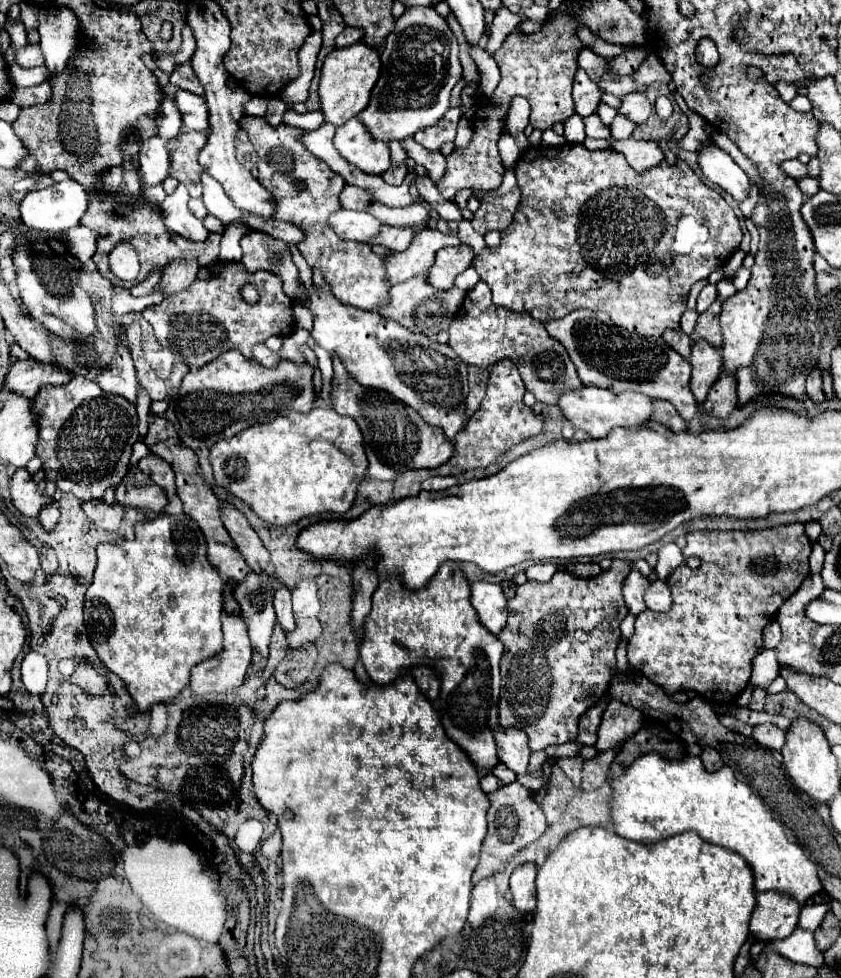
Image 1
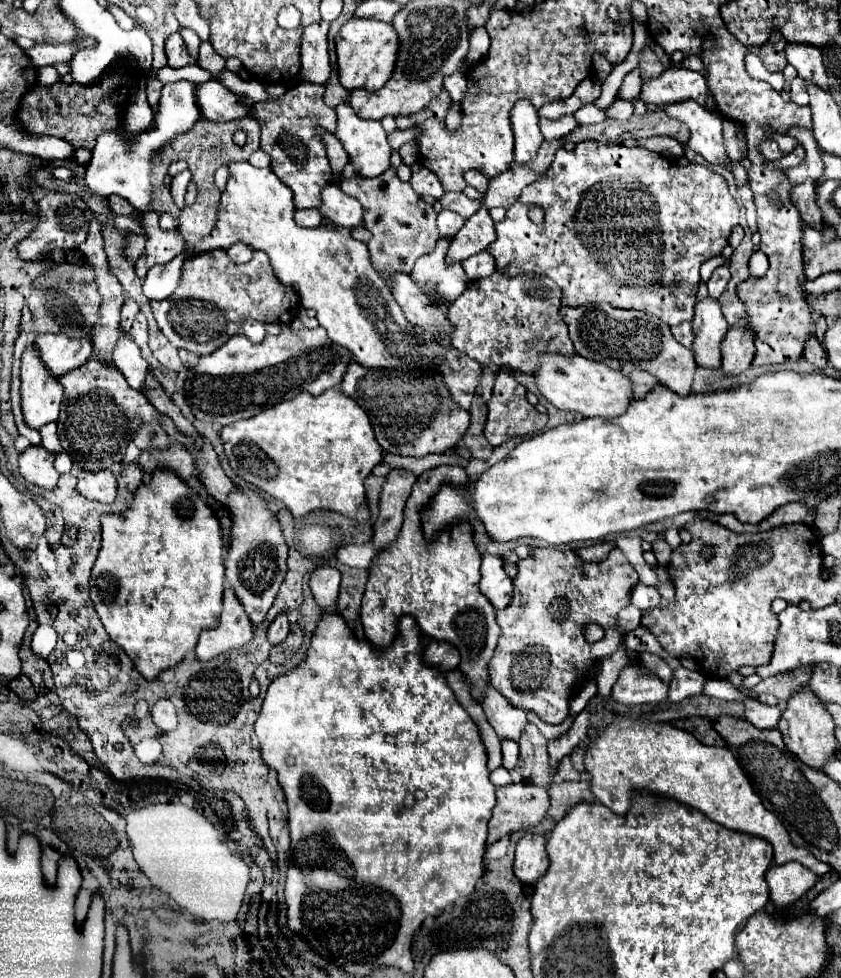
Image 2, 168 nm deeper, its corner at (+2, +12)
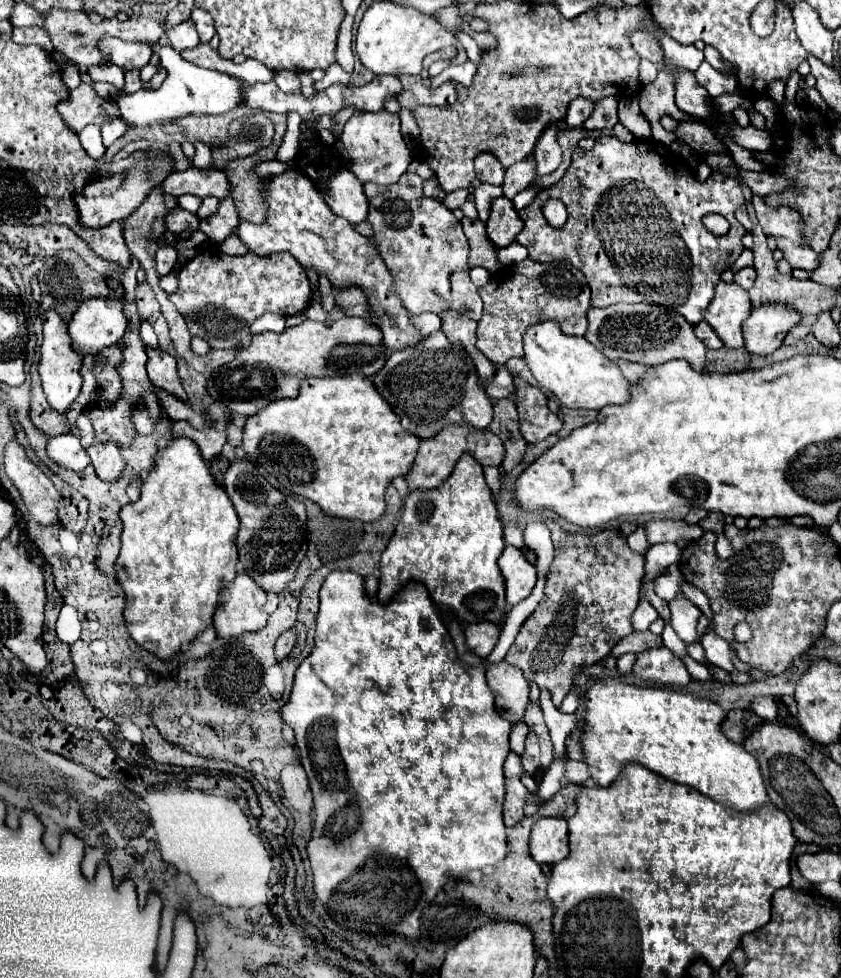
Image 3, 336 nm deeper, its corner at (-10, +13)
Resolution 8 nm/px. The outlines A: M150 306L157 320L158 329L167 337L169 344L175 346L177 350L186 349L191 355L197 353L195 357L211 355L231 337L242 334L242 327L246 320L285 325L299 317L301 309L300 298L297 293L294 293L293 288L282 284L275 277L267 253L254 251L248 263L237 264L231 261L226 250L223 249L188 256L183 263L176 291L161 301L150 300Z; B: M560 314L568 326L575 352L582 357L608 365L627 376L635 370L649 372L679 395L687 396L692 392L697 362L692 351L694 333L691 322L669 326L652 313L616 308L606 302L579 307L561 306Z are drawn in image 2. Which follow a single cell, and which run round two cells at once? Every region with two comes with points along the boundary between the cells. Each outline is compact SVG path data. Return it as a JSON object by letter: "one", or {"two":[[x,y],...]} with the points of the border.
{"A":"one","B":{"two":[[670,326],[670,333],[679,342],[691,349]]}}

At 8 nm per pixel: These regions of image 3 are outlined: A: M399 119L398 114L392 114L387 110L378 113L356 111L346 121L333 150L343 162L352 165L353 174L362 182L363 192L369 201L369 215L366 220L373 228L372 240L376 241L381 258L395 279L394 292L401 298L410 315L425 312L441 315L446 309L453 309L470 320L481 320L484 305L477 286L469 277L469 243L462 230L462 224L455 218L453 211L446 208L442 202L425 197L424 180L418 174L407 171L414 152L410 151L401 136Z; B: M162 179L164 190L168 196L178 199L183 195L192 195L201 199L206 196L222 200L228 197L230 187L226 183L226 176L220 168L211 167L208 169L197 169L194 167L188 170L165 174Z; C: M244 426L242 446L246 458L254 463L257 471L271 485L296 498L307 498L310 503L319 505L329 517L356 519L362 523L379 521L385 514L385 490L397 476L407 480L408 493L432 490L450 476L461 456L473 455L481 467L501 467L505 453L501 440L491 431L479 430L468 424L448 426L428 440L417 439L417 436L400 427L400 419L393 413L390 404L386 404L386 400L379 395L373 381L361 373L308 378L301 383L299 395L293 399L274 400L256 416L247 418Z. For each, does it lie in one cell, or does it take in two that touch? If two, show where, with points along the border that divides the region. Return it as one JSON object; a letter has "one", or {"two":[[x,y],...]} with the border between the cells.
{"A":{"two":[[406,171],[394,183],[378,184],[370,181],[362,183]]},"B":"one","C":{"two":[[422,441],[418,445],[409,471],[404,477]]}}

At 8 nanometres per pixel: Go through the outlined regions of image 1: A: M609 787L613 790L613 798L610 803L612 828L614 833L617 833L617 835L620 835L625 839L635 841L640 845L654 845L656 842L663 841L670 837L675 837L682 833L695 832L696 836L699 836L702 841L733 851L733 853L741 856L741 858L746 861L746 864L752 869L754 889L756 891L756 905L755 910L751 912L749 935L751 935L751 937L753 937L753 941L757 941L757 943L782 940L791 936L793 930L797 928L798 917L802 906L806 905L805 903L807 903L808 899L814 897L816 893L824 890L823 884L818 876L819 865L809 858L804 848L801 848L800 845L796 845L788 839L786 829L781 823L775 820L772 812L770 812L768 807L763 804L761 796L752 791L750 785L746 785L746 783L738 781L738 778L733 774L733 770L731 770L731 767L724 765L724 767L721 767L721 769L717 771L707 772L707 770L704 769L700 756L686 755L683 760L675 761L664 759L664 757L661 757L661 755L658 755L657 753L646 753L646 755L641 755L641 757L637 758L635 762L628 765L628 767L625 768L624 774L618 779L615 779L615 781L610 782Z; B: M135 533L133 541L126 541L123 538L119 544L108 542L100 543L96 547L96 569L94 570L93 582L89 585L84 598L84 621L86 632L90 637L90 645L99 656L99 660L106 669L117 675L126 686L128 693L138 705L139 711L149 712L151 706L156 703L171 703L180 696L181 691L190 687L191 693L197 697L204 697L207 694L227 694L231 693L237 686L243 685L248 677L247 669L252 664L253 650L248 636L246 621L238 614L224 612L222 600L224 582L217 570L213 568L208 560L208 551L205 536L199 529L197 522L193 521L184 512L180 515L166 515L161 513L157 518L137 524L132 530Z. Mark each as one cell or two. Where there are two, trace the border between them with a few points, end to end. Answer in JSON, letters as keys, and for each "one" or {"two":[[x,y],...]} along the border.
{"A":{"two":[[756,892],[774,890],[790,896],[801,906]]},"B":{"two":[[223,611],[220,616],[222,648],[216,655],[202,660],[190,670],[189,686]]}}

